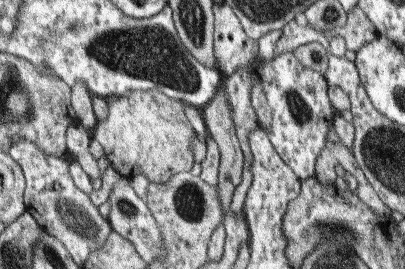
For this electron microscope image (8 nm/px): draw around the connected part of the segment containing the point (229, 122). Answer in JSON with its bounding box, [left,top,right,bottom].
[202,73,244,217]

